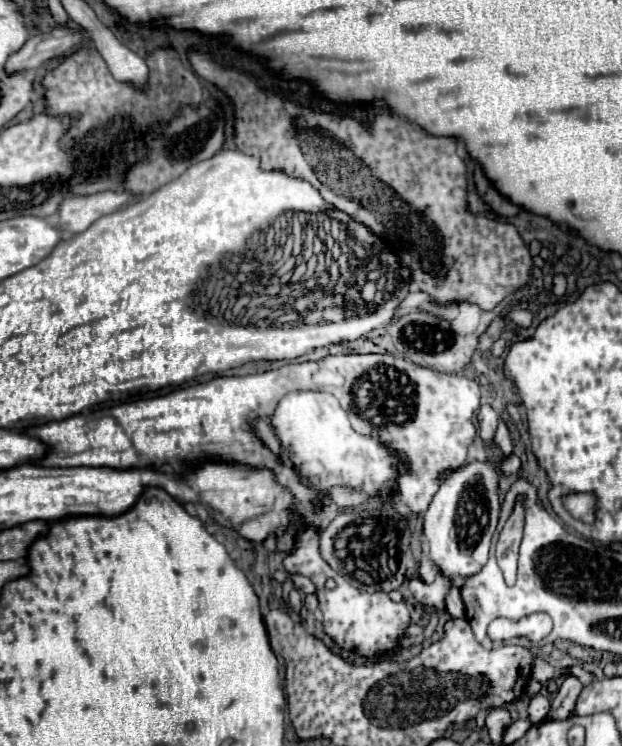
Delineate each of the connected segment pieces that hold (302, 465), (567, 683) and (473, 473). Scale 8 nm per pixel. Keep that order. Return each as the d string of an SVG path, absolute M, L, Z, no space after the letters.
M288 393L278 403L272 425L282 443L282 449L288 451L292 463L318 489L346 485L366 493L376 493L378 489L388 487L396 477L396 459L390 457L382 445L370 441L370 437L354 433L346 413L338 405L338 399L330 397L328 393Z
M568 675L552 701L552 709L548 713L548 719L568 719L574 711L574 703L576 703L580 691L582 691L582 683L578 681L578 677Z
M472 461L470 465L450 471L428 511L424 513L424 535L428 541L430 561L448 579L468 579L488 561L490 539L498 525L498 471L490 461Z

